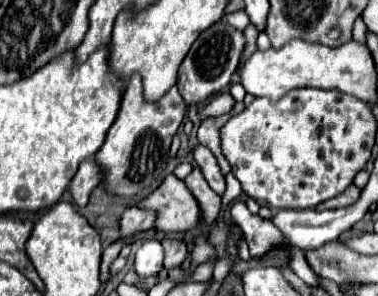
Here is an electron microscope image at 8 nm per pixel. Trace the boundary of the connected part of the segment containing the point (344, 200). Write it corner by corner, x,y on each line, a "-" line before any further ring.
348,186
342,194
338,194
336,198
332,198
332,200
326,200
326,202
322,202
322,204
318,204
316,208
318,210
332,210
332,208
344,208
344,206
352,206
358,198
360,198
360,188
358,186

